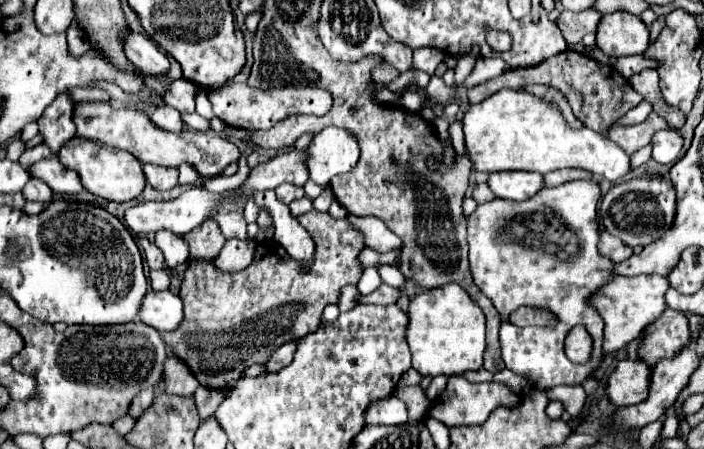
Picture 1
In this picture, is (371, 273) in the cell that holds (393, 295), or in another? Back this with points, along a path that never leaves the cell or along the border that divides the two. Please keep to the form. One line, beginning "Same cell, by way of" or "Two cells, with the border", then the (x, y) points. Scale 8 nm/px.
Two cells, with the border (362, 295), (370, 295), (371, 293), (374, 293), (382, 284), (384, 284)

